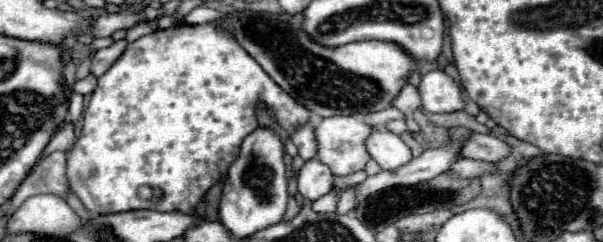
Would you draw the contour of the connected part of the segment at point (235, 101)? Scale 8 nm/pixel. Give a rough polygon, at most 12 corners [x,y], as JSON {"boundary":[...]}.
{"boundary":[[224,25],[128,43],[68,185],[192,213],[258,127],[310,111]]}

